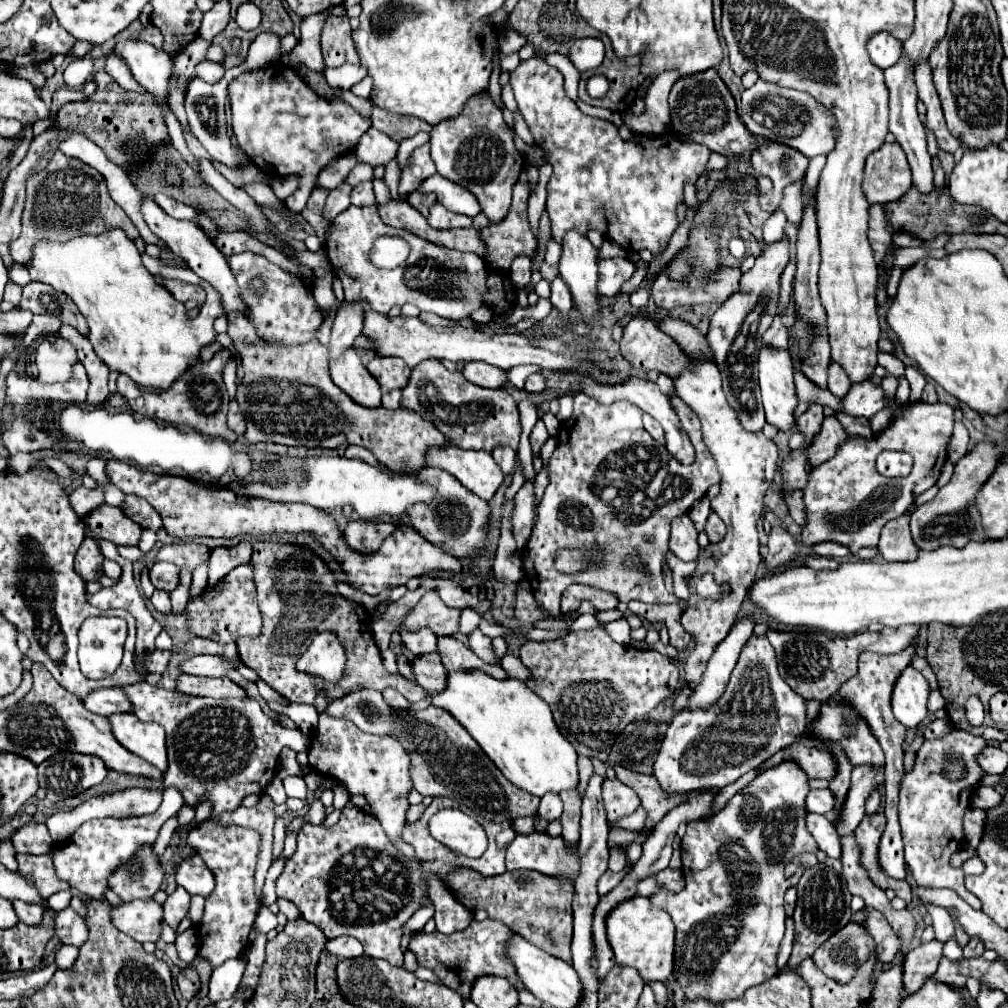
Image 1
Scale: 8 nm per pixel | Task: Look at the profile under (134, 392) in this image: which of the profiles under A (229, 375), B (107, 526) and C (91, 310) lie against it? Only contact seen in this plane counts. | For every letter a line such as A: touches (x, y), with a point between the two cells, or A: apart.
A: touches (223, 380)
B: apart
C: touches (155, 387)

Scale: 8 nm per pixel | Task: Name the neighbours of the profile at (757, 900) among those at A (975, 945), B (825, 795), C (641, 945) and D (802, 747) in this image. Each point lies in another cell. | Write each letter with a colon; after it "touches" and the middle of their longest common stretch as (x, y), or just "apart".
A: apart
B: touches (804, 801)
C: touches (674, 931)
D: touches (791, 762)

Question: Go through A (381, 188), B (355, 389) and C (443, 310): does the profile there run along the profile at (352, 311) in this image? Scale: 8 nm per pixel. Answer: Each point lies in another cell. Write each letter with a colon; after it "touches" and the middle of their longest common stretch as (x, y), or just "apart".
A: apart
B: touches (341, 353)
C: touches (352, 300)

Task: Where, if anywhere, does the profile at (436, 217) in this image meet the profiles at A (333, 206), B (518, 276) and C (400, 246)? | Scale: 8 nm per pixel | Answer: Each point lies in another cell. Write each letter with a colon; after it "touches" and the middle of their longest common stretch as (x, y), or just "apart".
A: apart
B: apart
C: apart

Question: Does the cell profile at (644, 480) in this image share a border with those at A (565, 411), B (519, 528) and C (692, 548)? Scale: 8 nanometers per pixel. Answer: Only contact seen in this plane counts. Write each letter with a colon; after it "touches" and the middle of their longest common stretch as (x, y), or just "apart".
A: touches (572, 411)
B: touches (527, 539)
C: touches (670, 528)

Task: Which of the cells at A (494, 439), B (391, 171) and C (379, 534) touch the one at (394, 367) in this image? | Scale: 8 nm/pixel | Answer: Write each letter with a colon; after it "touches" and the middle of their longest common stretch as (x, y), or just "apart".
A: touches (408, 379)
B: apart
C: apart

